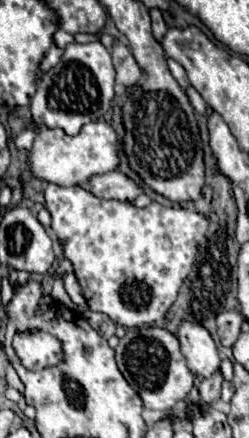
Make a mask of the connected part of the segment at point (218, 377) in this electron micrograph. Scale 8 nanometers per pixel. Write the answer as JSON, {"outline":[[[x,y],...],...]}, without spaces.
{"outline":[[[219,371],[200,382],[198,386],[199,396],[201,396],[201,399],[205,404],[213,404],[220,400],[223,380],[222,373]]]}

